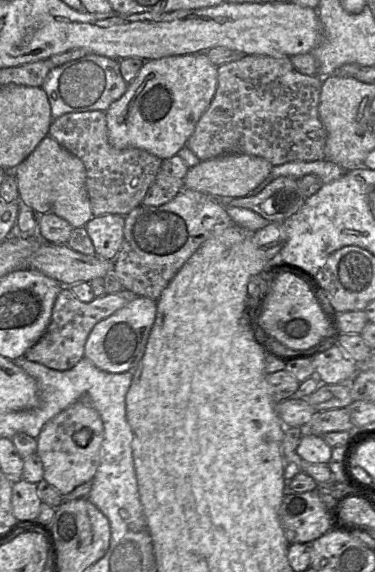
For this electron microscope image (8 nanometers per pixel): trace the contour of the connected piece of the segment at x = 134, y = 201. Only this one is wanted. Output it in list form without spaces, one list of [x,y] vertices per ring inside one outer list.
[[[104,111],[67,113],[51,123],[49,136],[77,156],[86,170],[86,189],[93,216],[119,214],[126,216],[142,205],[143,198],[159,173],[163,160],[139,148],[115,148],[108,138]]]

